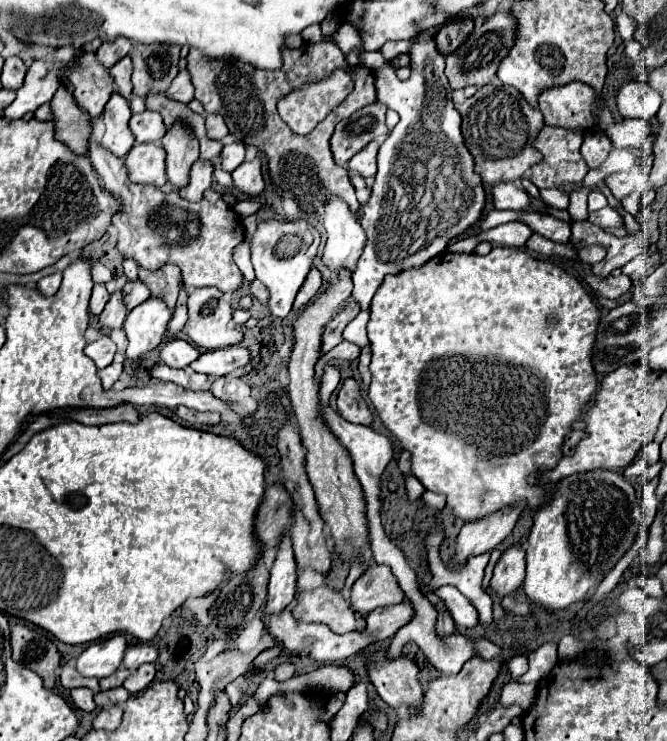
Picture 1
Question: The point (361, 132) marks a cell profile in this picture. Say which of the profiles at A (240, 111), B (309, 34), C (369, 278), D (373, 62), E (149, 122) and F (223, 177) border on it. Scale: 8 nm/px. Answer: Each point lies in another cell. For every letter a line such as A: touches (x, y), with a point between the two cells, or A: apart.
A: touches (333, 130)
B: apart
C: touches (382, 102)
D: apart
E: apart
F: apart

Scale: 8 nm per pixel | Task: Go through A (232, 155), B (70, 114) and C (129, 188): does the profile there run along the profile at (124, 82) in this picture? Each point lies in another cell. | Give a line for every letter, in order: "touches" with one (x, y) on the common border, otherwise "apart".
A: apart
B: apart
C: apart

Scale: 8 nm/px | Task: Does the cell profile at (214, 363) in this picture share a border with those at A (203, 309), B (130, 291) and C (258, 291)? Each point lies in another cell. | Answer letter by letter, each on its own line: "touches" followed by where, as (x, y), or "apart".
A: touches (220, 348)
B: apart
C: apart

